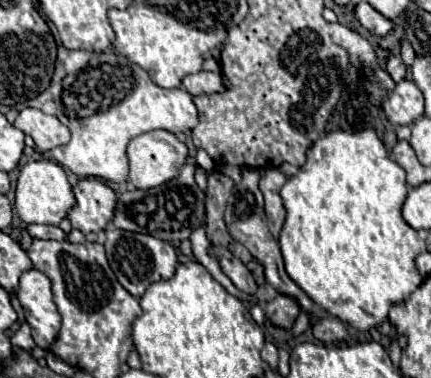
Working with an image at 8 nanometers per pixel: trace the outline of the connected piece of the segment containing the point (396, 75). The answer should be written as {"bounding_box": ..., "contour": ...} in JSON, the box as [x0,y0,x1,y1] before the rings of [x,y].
{"bounding_box":[386,55,406,83],"contour":[[[392,55],[392,57],[388,59],[388,63],[386,63],[386,71],[392,75],[392,79],[394,79],[396,83],[398,83],[400,79],[404,79],[404,77],[406,77],[406,65],[404,65],[402,57]]]}

